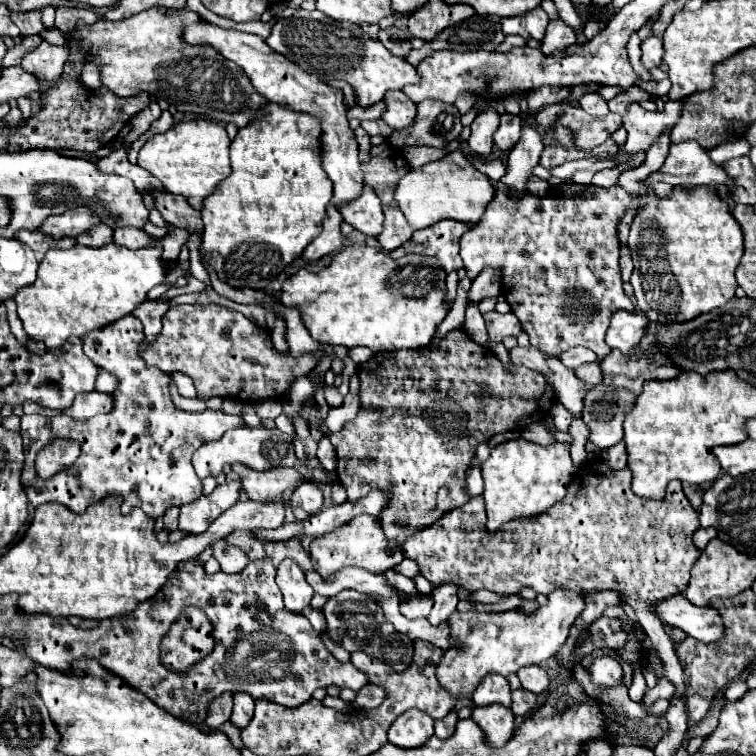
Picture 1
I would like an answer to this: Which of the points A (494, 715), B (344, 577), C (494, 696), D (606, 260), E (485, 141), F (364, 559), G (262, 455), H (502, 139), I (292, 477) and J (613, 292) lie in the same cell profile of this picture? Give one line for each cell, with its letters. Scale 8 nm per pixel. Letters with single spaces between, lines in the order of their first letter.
A
B
C
D J
E
F
G
H
I

